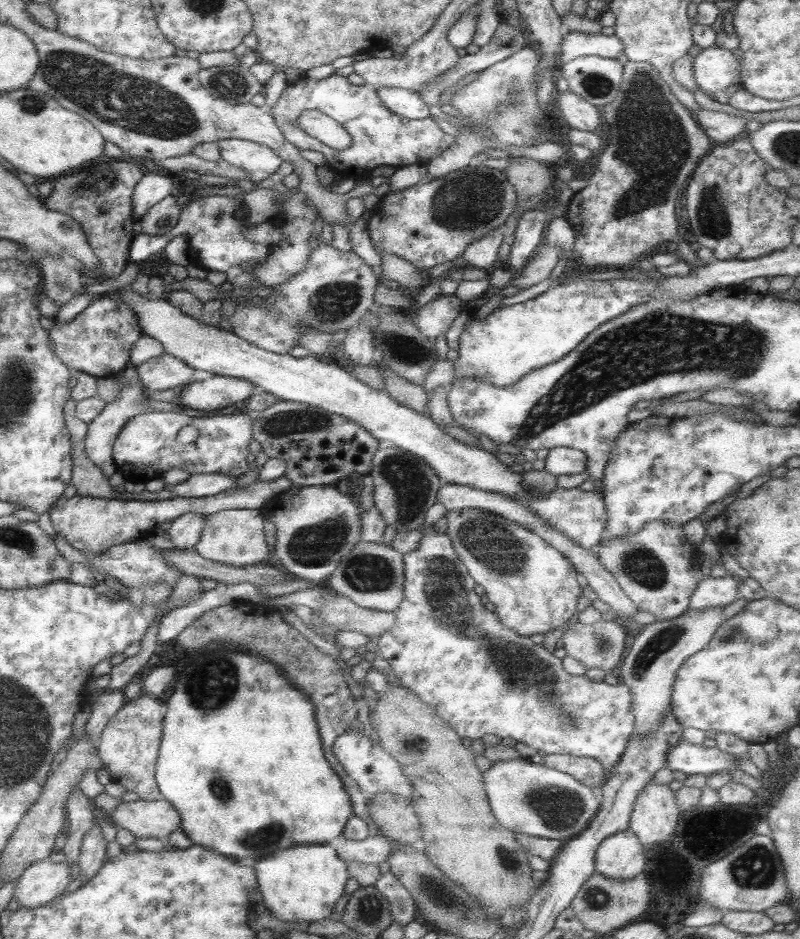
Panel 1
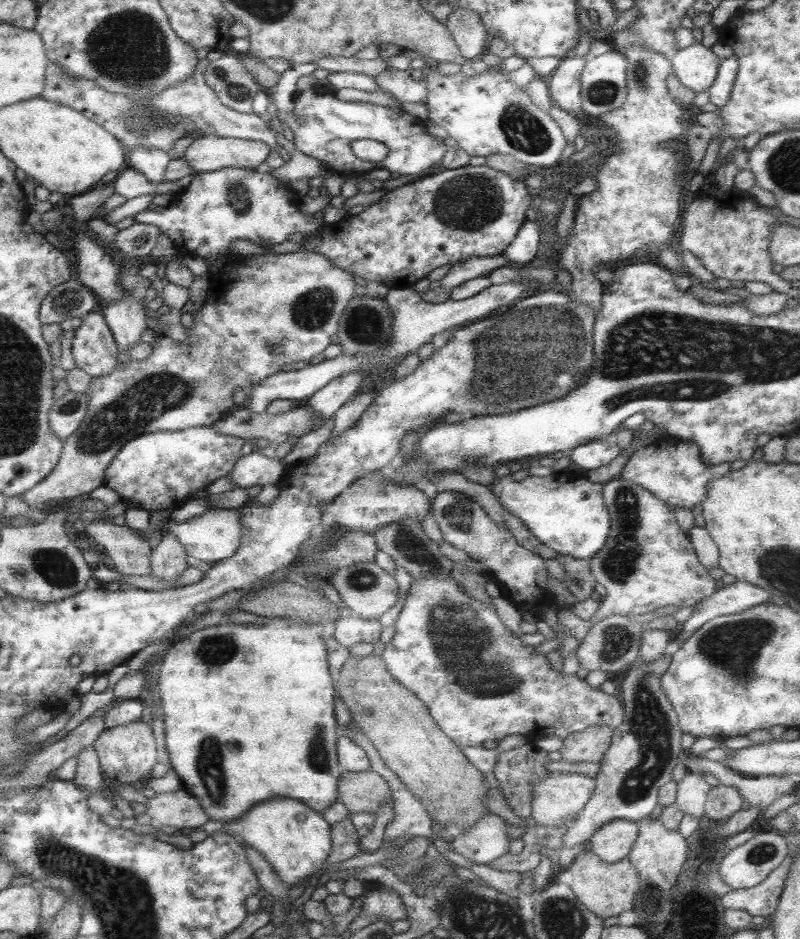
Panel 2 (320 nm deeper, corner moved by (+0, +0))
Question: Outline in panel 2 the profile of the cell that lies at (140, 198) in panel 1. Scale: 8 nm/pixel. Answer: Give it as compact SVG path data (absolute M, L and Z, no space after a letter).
M135 145L126 153L126 164L142 174L147 182L151 184L165 182L162 180L162 170L167 166L170 158L164 150Z

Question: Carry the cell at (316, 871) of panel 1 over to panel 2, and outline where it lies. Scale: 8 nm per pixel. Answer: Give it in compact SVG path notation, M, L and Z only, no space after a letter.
M289 798L259 802L248 813L241 814L241 818L228 823L211 820L197 829L205 831L207 835L218 829L225 830L228 835L237 834L242 842L261 853L272 866L273 872L291 887L305 877L319 877L319 868L330 849L330 824L325 822L320 812Z

